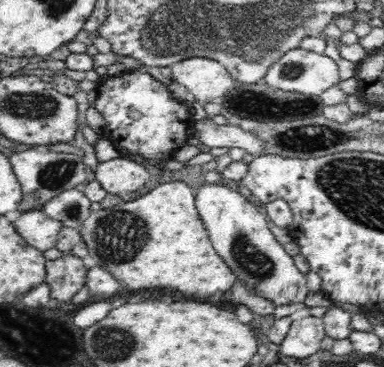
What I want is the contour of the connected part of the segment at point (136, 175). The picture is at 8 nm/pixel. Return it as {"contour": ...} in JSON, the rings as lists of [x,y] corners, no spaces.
{"contour":[[[123,155],[107,162],[100,162],[94,171],[100,185],[111,194],[135,192],[145,182],[153,178],[151,173],[142,165]]]}

